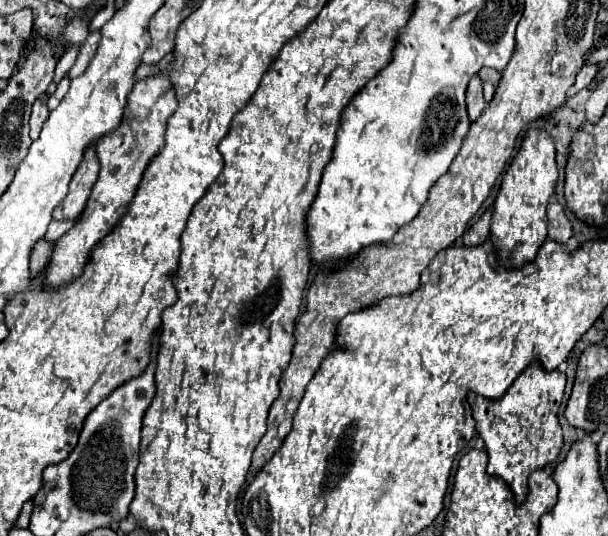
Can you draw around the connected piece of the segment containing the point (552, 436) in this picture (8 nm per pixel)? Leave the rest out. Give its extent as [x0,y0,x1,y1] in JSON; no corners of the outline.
[468,360,566,504]

